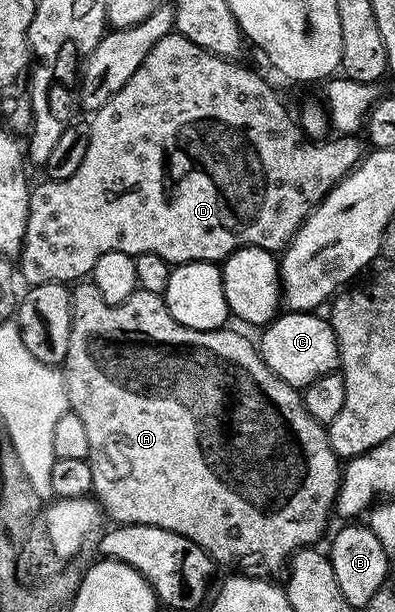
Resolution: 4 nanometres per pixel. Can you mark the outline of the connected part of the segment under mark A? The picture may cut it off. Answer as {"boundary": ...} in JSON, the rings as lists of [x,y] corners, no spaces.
{"boundary":[[[81,280],[72,287],[73,296],[73,319],[71,320],[71,345],[67,347],[67,356],[63,363],[63,373],[65,375],[65,391],[67,392],[67,400],[69,401],[69,410],[75,416],[79,416],[79,420],[83,420],[83,425],[87,431],[87,440],[91,443],[89,449],[89,463],[91,464],[91,480],[93,481],[92,497],[100,502],[102,511],[106,515],[109,514],[117,524],[130,526],[131,524],[147,524],[155,528],[167,528],[171,532],[179,532],[183,536],[187,536],[187,540],[195,540],[195,544],[199,544],[213,557],[214,563],[225,566],[238,566],[240,573],[246,578],[264,578],[268,579],[269,574],[277,574],[286,569],[287,563],[298,550],[304,550],[312,547],[313,542],[325,530],[325,525],[329,522],[329,514],[334,513],[335,503],[337,500],[337,489],[341,486],[341,471],[343,469],[342,459],[338,458],[337,453],[331,448],[329,443],[329,431],[322,423],[316,422],[311,416],[311,412],[307,412],[305,407],[305,399],[299,393],[298,387],[287,384],[283,380],[279,380],[279,376],[275,376],[275,372],[271,372],[271,368],[267,368],[267,364],[261,359],[261,351],[249,338],[244,338],[237,330],[229,330],[230,328],[222,328],[220,330],[196,330],[195,328],[187,328],[183,324],[179,324],[179,320],[175,320],[175,316],[171,316],[171,312],[167,308],[164,297],[155,292],[147,292],[138,288],[135,293],[127,300],[123,300],[123,304],[107,304],[107,300],[103,300],[103,296],[99,296],[99,292],[93,286],[92,281]]]}

